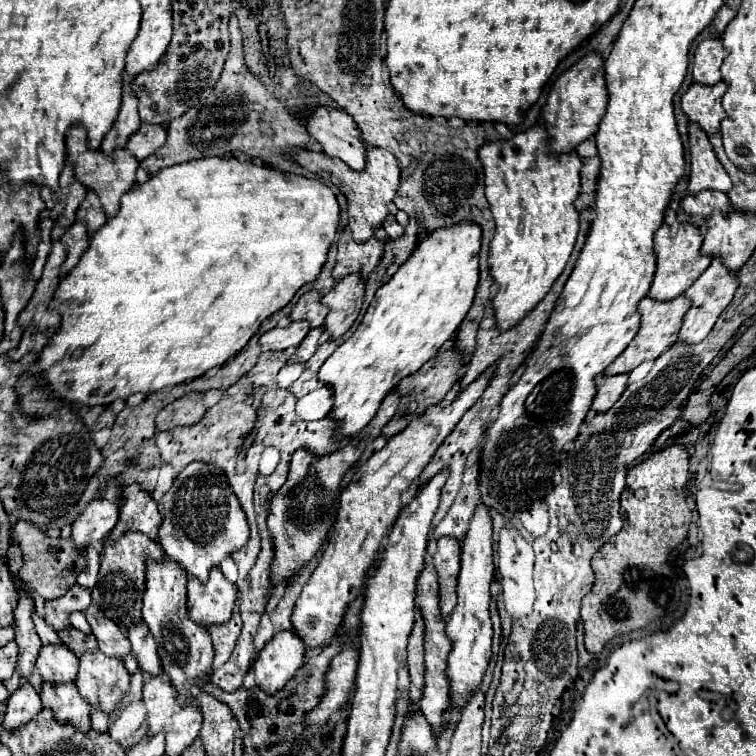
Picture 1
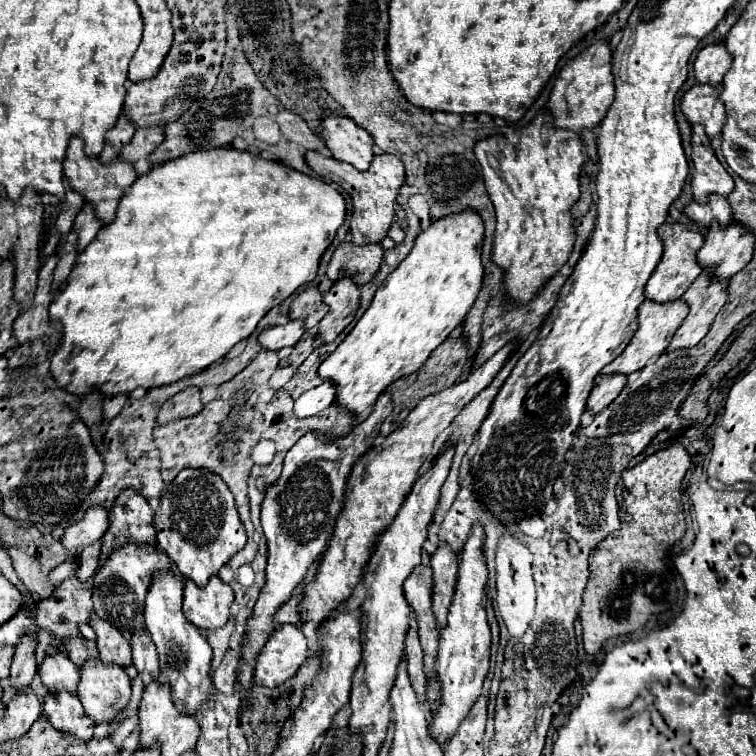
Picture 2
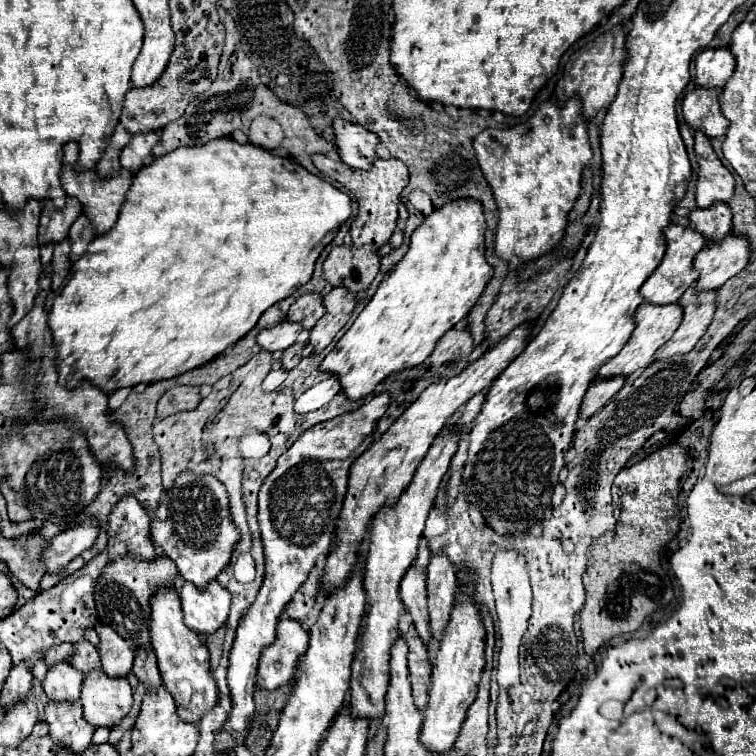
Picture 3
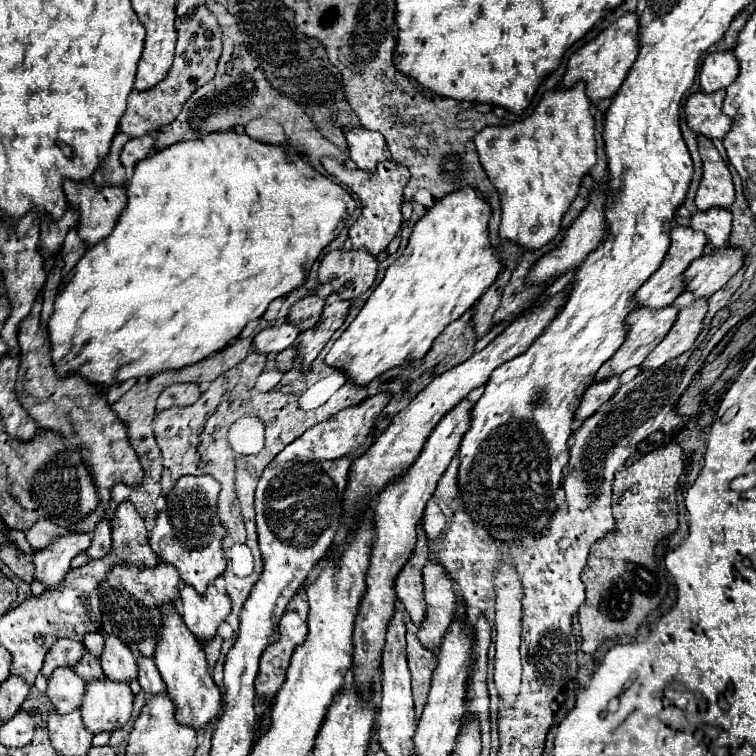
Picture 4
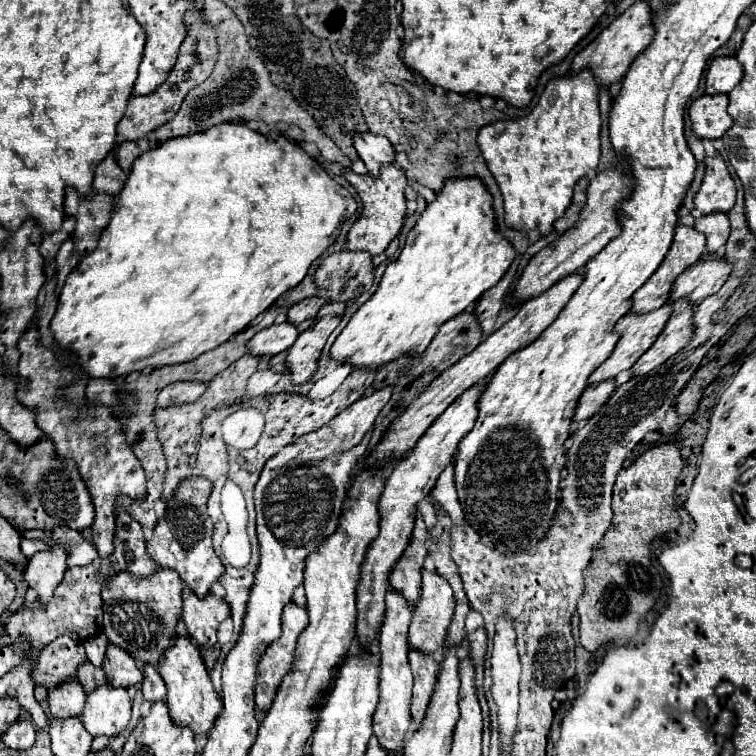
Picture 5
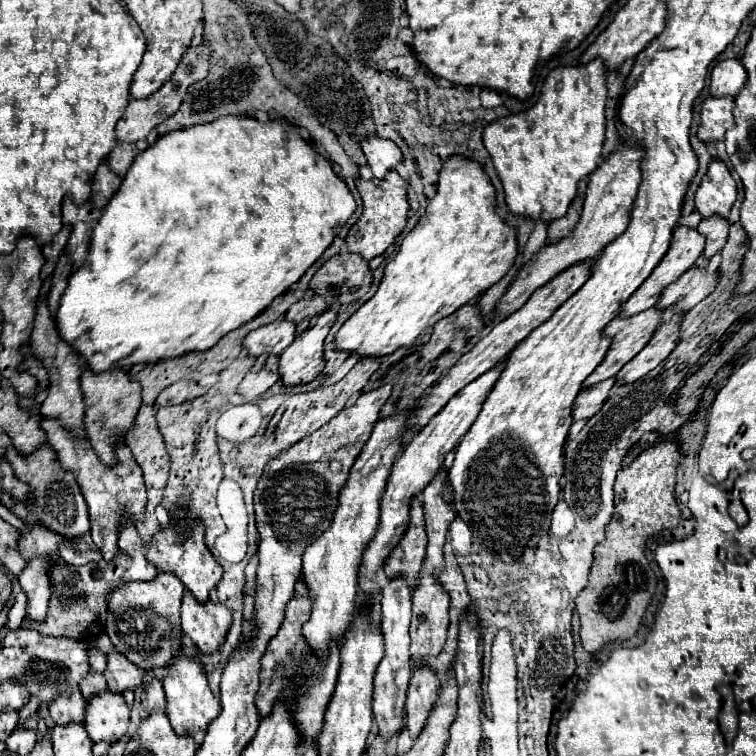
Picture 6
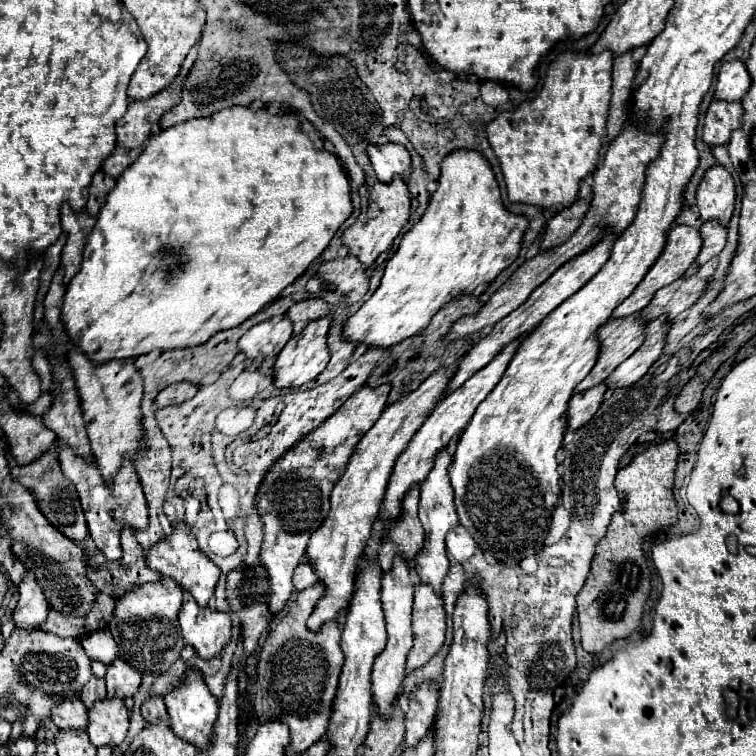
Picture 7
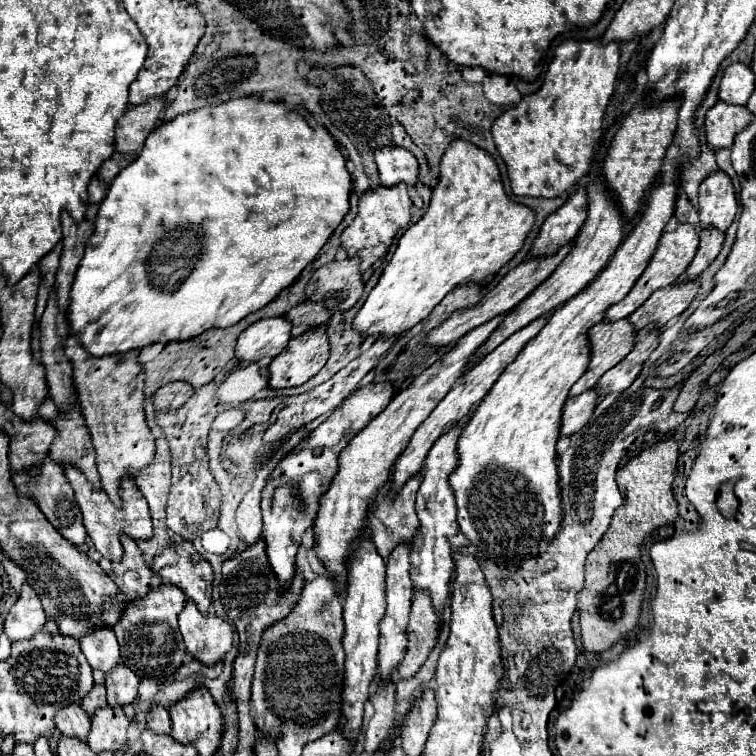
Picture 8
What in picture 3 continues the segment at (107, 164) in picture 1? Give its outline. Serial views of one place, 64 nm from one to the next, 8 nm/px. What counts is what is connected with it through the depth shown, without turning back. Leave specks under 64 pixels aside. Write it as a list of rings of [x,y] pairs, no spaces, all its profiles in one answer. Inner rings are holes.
[[[68,142],[64,144],[64,168],[62,168],[62,188],[68,196],[80,200],[84,212],[88,212],[88,220],[92,220],[92,226],[94,226],[94,232],[96,236],[108,232],[116,220],[118,220],[118,214],[120,214],[120,208],[124,206],[124,200],[126,200],[126,192],[132,184],[132,172],[128,170],[122,170],[120,174],[112,176],[110,180],[102,180],[96,176],[94,170],[88,170],[88,172],[76,172],[72,168],[72,164],[78,160],[78,146]]]

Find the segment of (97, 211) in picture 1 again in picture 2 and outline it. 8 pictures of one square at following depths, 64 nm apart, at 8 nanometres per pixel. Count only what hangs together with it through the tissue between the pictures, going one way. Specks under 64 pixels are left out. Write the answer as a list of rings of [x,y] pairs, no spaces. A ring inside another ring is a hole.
[[[84,204],[82,210],[78,212],[76,220],[74,220],[74,232],[78,234],[78,240],[80,240],[80,252],[92,242],[92,238],[98,234],[100,228],[102,228],[102,224],[94,216],[92,206],[90,204]]]

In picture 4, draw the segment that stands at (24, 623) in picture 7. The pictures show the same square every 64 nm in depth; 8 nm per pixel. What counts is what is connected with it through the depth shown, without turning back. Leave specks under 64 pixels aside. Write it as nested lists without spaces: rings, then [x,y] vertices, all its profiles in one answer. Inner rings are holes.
[[[70,534],[54,540],[48,548],[42,548],[34,554],[36,564],[36,582],[42,582],[46,590],[52,590],[60,584],[70,570],[70,560],[90,546],[88,534]]]

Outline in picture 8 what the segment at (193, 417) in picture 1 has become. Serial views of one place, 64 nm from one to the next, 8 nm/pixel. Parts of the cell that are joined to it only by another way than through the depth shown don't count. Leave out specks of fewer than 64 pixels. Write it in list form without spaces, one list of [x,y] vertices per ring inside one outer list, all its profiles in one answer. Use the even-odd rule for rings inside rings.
[[[176,380],[158,388],[156,394],[152,396],[152,404],[160,412],[170,412],[180,408],[180,404],[184,404],[192,394],[194,394],[194,388],[188,382]]]

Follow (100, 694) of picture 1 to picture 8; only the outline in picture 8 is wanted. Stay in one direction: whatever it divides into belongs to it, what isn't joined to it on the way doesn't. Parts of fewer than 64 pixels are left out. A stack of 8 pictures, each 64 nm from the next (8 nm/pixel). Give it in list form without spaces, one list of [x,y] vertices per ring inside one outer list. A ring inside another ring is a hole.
[[[100,708],[92,716],[92,730],[88,736],[88,746],[100,754],[104,750],[118,752],[126,742],[126,728],[128,718],[124,716],[122,708]]]

